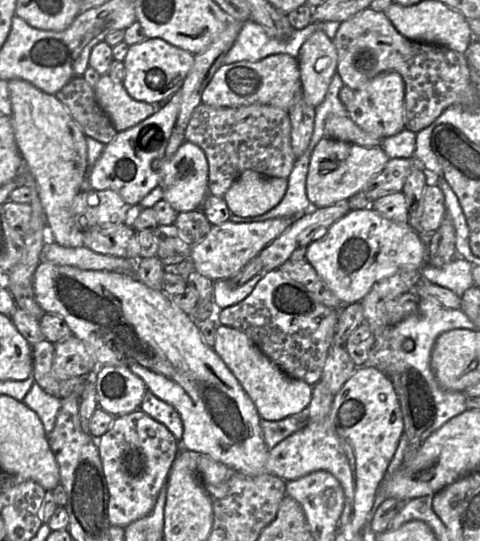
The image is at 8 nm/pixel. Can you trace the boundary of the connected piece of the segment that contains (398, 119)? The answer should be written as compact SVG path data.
M395 71L379 74L362 88L354 91L354 99L346 106L348 116L364 131L379 139L391 137L405 128L404 122L405 84Z

